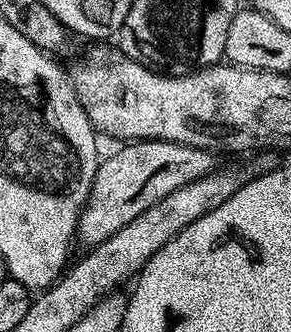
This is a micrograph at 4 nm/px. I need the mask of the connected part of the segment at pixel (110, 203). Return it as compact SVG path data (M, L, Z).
M165 139L129 141L118 147L114 155L98 162L91 193L77 222L77 239L85 242L86 248L98 247L107 237L119 233L123 225L131 225L143 209L151 209L175 189L183 189L183 185L215 170L214 152L204 147L188 147Z

